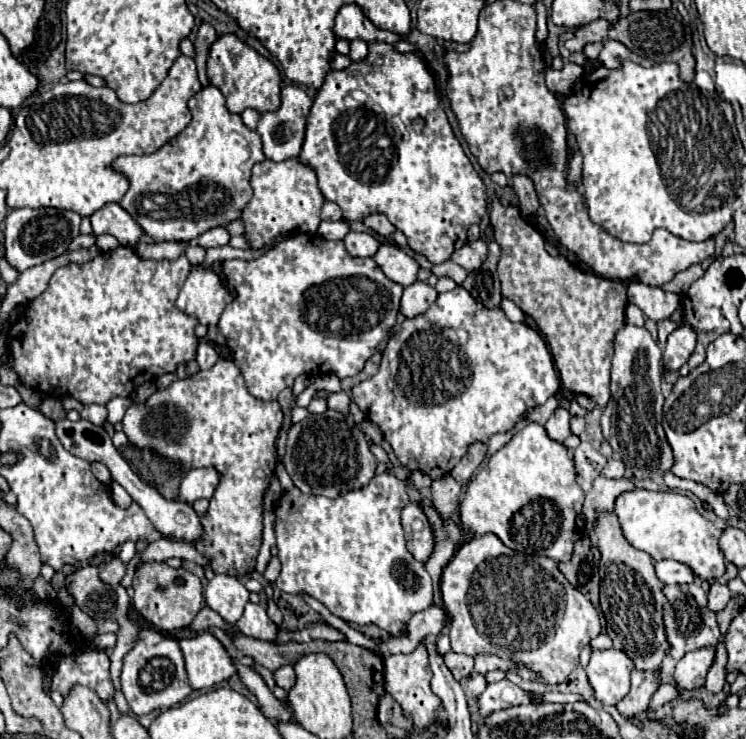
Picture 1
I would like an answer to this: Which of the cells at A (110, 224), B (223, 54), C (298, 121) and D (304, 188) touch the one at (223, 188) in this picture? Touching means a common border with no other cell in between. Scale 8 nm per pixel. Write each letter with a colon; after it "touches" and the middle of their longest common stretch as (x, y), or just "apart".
A: touches (131, 217)
B: touches (225, 100)
C: touches (261, 143)
D: touches (250, 185)

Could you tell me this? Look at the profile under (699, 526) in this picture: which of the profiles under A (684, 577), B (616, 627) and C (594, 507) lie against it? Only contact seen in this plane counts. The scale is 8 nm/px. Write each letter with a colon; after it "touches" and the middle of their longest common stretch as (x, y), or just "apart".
A: touches (684, 563)
B: touches (628, 541)
C: touches (619, 495)

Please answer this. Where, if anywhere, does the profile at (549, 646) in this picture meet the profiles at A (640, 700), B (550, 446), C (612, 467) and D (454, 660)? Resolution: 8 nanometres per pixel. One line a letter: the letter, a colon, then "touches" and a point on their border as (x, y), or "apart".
A: apart
B: touches (502, 542)
C: apart
D: touches (462, 653)

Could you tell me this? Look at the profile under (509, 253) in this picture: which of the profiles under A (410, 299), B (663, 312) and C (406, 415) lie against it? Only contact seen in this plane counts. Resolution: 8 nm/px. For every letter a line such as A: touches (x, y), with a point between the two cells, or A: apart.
A: apart
B: touches (626, 292)
C: touches (552, 356)

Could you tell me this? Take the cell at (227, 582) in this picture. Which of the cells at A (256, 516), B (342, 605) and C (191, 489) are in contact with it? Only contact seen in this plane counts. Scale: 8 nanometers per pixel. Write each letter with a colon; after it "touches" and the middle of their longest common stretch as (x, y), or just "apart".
A: touches (228, 573)
B: apart
C: apart

